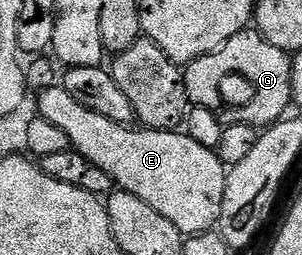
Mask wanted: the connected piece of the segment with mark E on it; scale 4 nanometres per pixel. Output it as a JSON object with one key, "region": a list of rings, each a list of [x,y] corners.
{"region":[[[62,87],[45,89],[39,97],[39,116],[54,123],[54,127],[59,127],[66,134],[69,146],[77,153],[90,159],[90,163],[102,167],[102,171],[112,177],[113,186],[117,190],[138,195],[138,199],[150,203],[154,211],[159,211],[166,219],[170,219],[170,223],[174,223],[174,227],[178,227],[178,231],[185,235],[206,233],[217,228],[224,198],[226,166],[221,163],[214,149],[202,147],[202,143],[194,143],[194,139],[190,139],[184,131],[145,129],[114,123],[114,119],[82,107],[82,103],[78,103],[78,99],[74,99],[74,95],[70,95],[70,91]]]}

